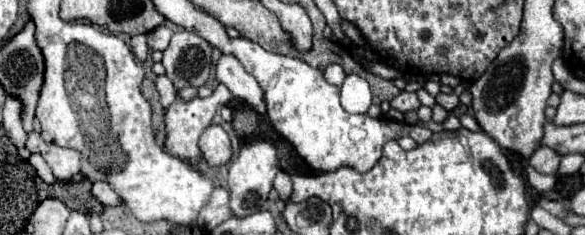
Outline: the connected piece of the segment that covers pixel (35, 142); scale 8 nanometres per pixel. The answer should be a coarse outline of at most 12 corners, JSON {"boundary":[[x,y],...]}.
{"boundary":[[39,133],[27,135],[31,153],[43,155],[57,179],[79,173],[81,155],[45,143]]}

